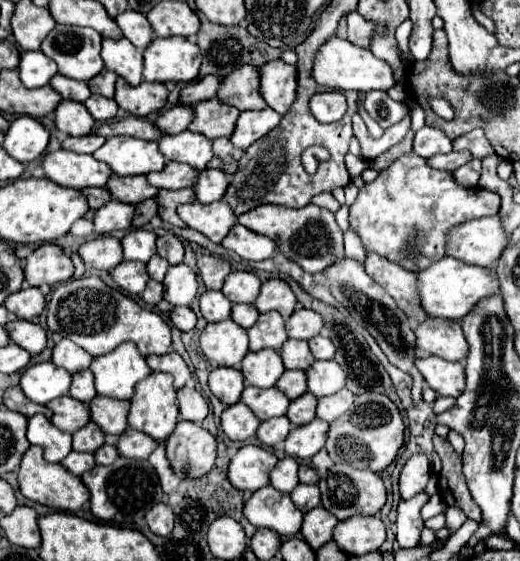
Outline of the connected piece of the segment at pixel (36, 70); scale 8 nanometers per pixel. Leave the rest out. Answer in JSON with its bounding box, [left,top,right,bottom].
[18,50,58,88]

